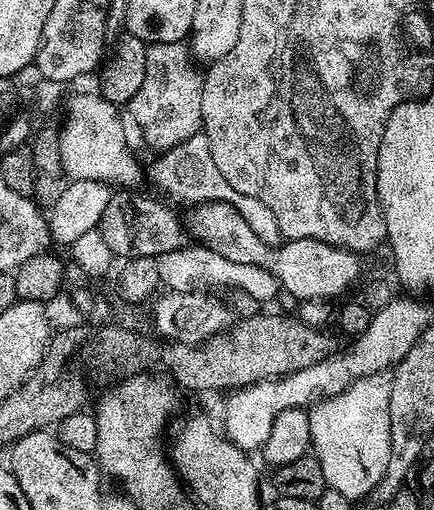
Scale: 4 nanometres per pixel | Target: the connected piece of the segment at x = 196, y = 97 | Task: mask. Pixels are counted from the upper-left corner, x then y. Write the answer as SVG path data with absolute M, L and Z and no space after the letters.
M185 42L180 43L155 43L146 48L146 69L142 76L142 84L138 91L130 98L128 110L134 118L136 126L142 130L142 139L154 150L154 153L167 151L175 147L192 135L199 134L202 128L200 75L194 72L196 66L191 50Z

